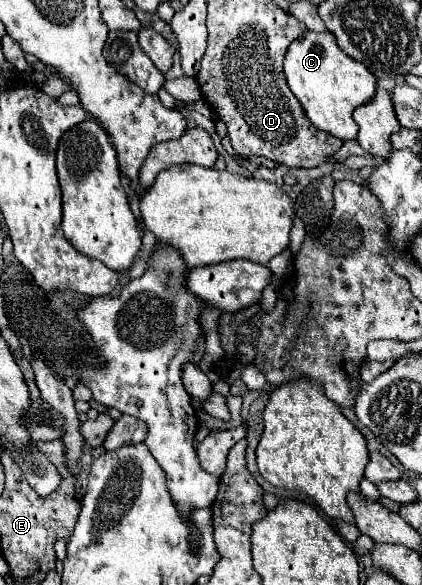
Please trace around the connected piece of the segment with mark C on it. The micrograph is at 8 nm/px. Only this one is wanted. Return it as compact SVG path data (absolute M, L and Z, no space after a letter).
M305 32L303 38L295 40L285 56L285 64L283 64L283 72L287 78L287 84L291 88L291 92L297 96L297 100L301 102L307 118L311 120L311 124L315 124L319 130L325 130L341 140L353 140L359 132L359 126L355 124L355 120L351 118L353 110L357 106L361 106L363 102L369 102L375 96L375 76L367 70L367 66L363 66L361 62L353 60L351 56L347 56L335 42L335 36L329 32Z

